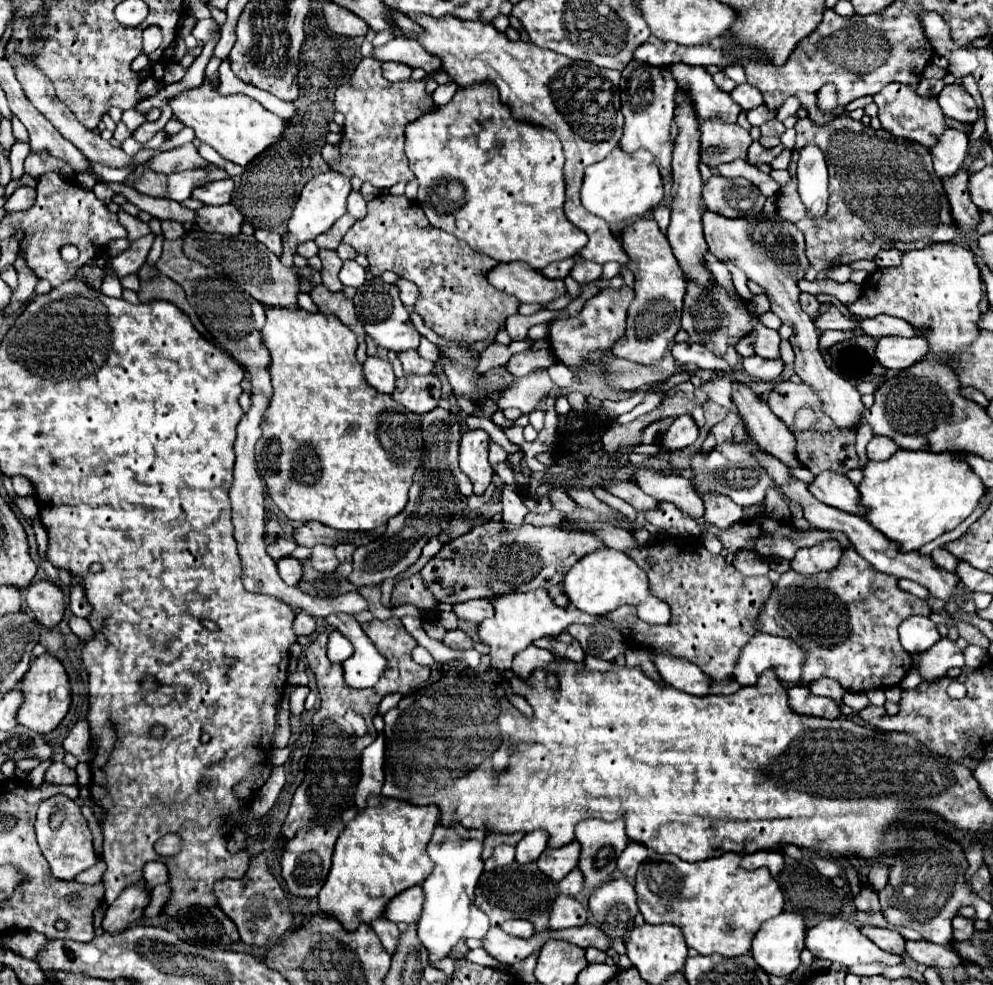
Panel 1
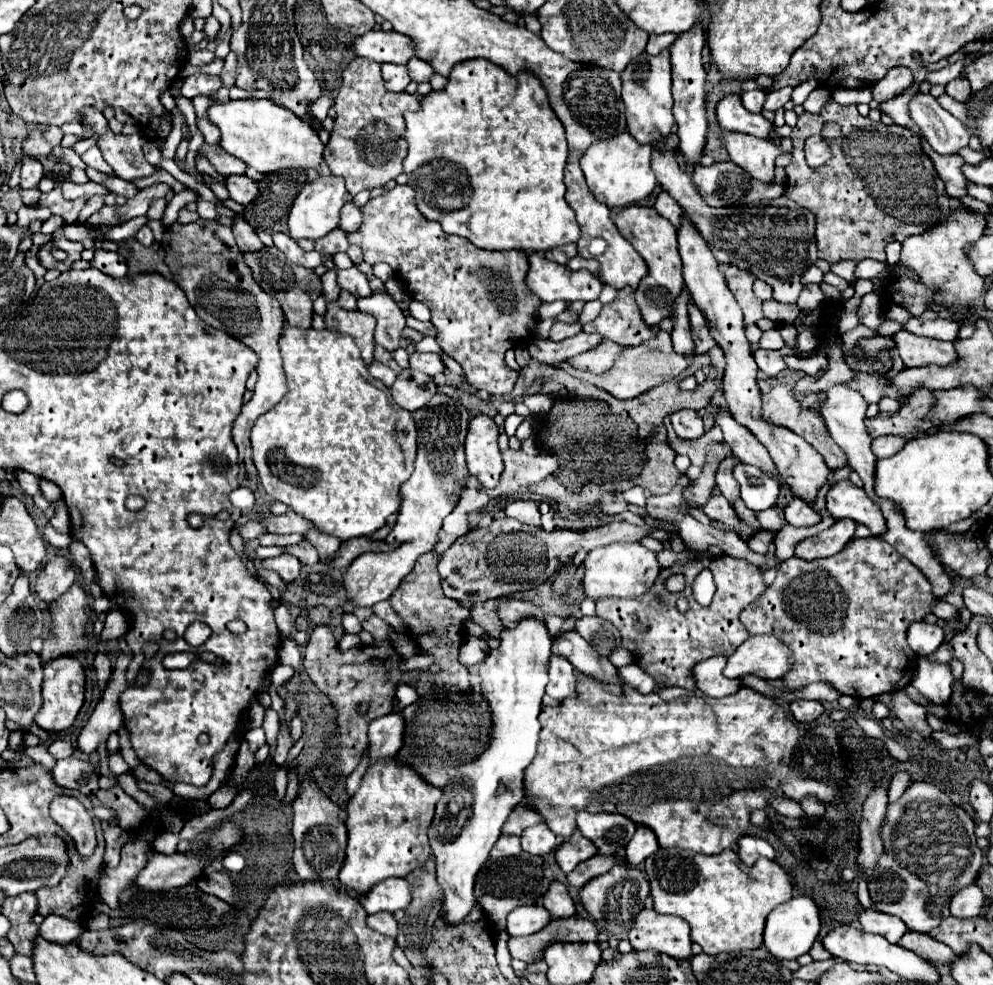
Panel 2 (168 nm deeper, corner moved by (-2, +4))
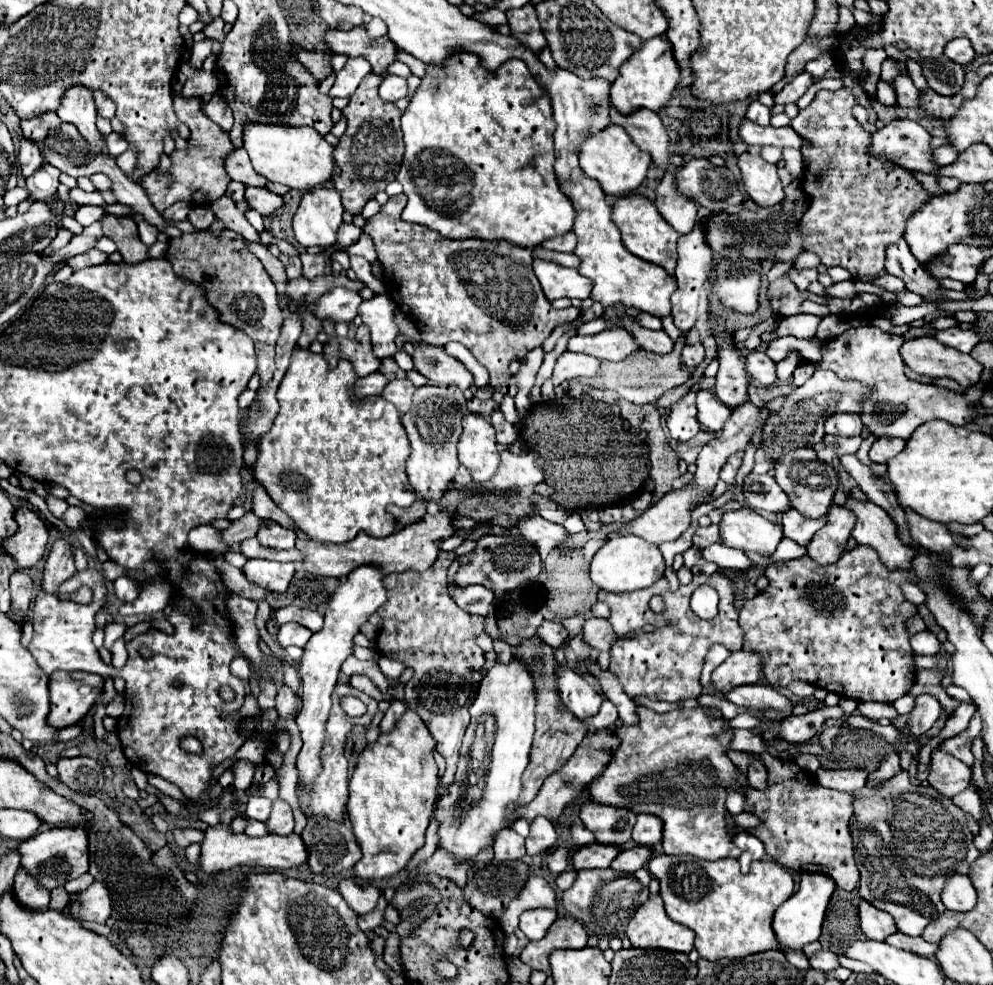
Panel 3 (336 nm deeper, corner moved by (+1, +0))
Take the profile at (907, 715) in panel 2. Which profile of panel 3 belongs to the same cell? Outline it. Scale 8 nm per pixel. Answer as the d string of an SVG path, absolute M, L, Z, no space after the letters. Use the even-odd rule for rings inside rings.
M938 748L932 752L928 784L934 790L952 798L952 796L956 796L968 788L970 778L972 778L970 766L966 766L964 762L960 762L958 758L954 758L950 754L944 754Z

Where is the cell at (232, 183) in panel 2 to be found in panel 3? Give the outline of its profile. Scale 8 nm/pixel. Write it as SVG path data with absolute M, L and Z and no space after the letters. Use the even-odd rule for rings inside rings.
M252 186L246 188L246 202L250 204L250 208L258 210L262 216L270 216L284 206L282 196L276 196L266 188L252 188Z

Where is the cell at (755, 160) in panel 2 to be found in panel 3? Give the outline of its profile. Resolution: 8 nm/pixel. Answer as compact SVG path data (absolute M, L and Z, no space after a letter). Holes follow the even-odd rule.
M746 152L738 158L738 166L742 170L746 192L758 206L770 208L786 200L774 164L768 164L760 156L754 156L752 152Z

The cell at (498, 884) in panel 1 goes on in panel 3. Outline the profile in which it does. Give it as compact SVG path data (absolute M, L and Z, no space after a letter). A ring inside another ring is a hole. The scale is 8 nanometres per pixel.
M492 860L488 864L484 864L484 862L472 864L468 868L468 882L464 886L464 898L472 908L480 910L488 918L500 918L502 912L506 910L508 902L522 890L528 876L530 876L530 868L528 868L528 864L524 864L520 860L508 860L508 862Z

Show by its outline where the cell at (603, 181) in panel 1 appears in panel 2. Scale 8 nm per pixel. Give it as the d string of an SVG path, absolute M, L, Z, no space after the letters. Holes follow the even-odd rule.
M621 132L617 138L609 138L609 142L595 142L595 146L589 146L581 156L581 170L595 200L607 204L611 210L637 204L657 188L657 178L651 168L651 146L633 142L629 132Z

